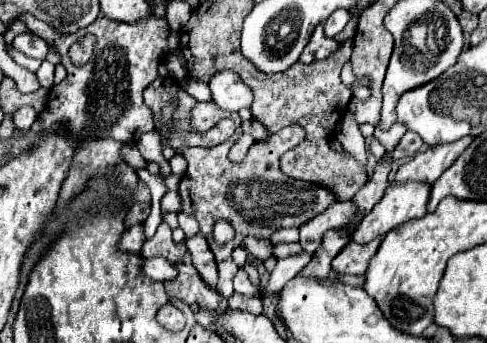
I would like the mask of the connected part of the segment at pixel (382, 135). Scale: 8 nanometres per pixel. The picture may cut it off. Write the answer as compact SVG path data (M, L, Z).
M395 123L389 131L375 131L375 137L383 143L383 147L385 147L385 161L391 161L393 155L393 149L395 149L395 145L399 143L399 139L403 137L403 133L405 133L407 129L403 129L403 125L399 125L399 123Z

